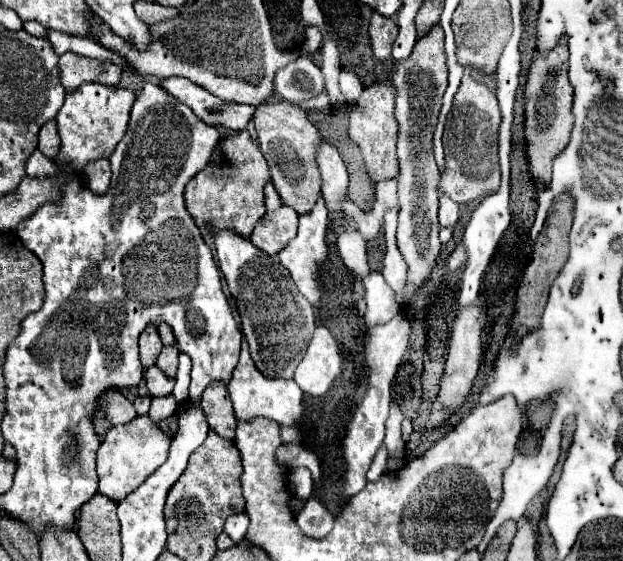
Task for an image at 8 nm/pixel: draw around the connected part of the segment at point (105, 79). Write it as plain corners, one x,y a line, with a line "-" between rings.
74,52
60,56
60,80
66,92
78,88
82,82
100,82
100,84
118,84
122,68
108,60
94,60

